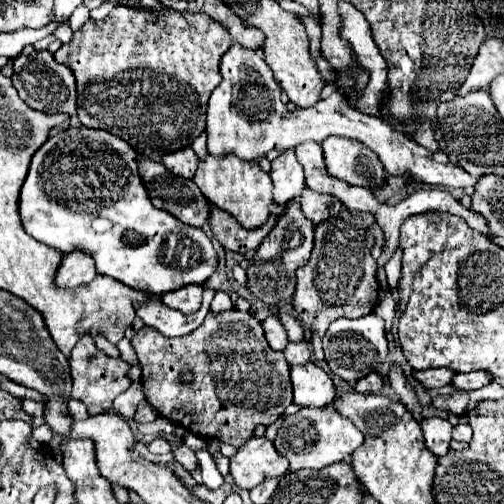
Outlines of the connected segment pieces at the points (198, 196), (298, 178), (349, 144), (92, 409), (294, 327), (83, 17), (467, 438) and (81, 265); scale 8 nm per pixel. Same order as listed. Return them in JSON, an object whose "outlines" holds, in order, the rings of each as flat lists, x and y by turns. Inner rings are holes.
{"outlines":[[[139,158,139,172,141,172,143,184,147,186,149,198,151,198,155,208,167,210,169,214,179,218,183,224,197,226,197,228,201,228,209,220,209,208,211,206,209,206,209,202,205,200,205,196,201,194,201,190,197,188,197,184,193,180,173,176,173,172,169,172,163,164,159,164,151,158]],[[285,150,271,162,271,180,273,180,273,200,285,204,287,200,299,196,305,188,303,168,295,158,293,150]],[[329,136,323,142,327,172,347,184,381,190,387,184,387,172,375,152,349,138]],[[83,336,75,344,69,358,69,366,71,366,71,378,73,378,73,398,81,400,87,406,89,414,107,412,113,400,131,386,129,364,123,362,121,358,109,358,105,352,97,350,91,336]],[[281,314,279,320,281,320,281,324,287,328,291,342,301,342,301,340,305,338,303,328,301,328,301,324,299,324,297,318,293,318,293,316,289,316,289,314]],[[81,6,81,8,77,8,77,10,73,12,73,16,69,18,69,26,71,26,71,30,79,30,87,20,89,20,89,10,87,10,85,6]],[[461,422,461,424,457,424,455,428,453,428,453,438,457,440,457,442,471,442,471,428,469,428,469,424,467,422]],[[71,252,65,254,57,274,55,274,55,284,59,288,75,288,85,282,91,282,97,276,93,258,85,252]]]}

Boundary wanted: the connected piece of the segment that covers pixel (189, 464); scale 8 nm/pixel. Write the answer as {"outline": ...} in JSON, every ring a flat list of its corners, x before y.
{"outline":[[183,442,173,450,173,456,175,456,175,460,177,460,179,464,183,464,187,470,193,470,193,468,199,466,199,462,197,462,197,458,195,458,195,452,191,452]]}

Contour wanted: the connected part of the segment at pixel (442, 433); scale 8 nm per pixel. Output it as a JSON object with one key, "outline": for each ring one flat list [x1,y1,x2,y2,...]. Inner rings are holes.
{"outline":[[433,416,433,418,423,418,421,422,423,436,427,448,435,456,445,456,449,452,449,442,451,442,451,424,445,418]]}

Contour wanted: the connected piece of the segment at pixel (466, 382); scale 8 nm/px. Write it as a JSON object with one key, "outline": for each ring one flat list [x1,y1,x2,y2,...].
{"outline":[[467,372,467,374,455,374,451,380,451,386,455,390,477,390,491,382,491,376,487,372]]}

